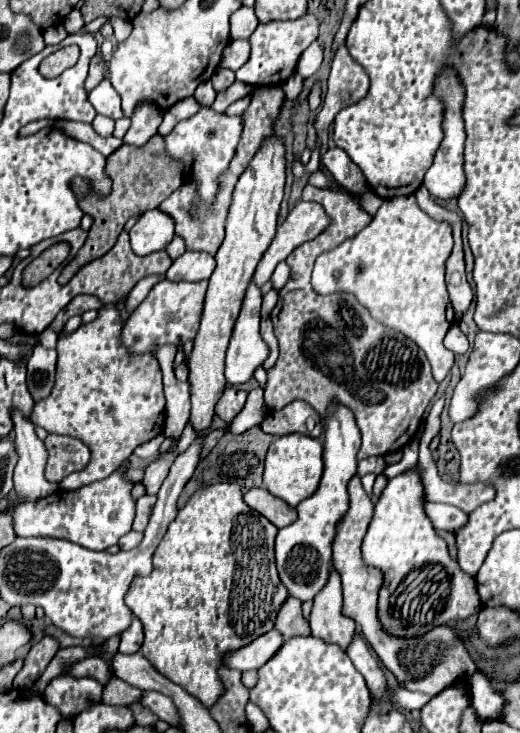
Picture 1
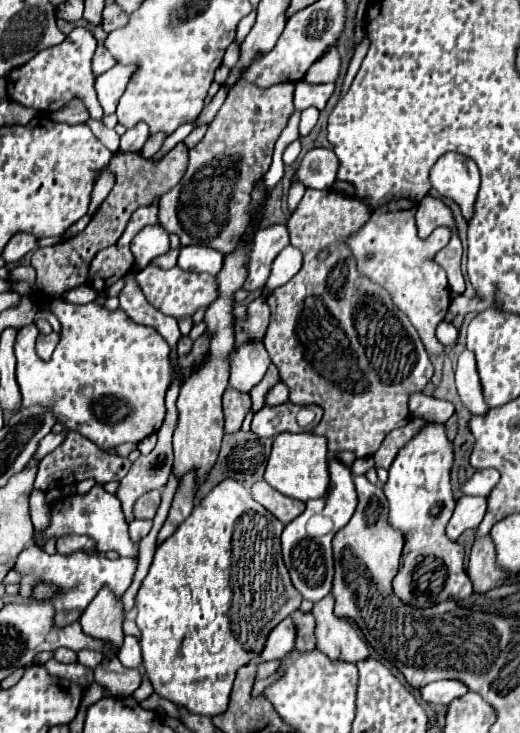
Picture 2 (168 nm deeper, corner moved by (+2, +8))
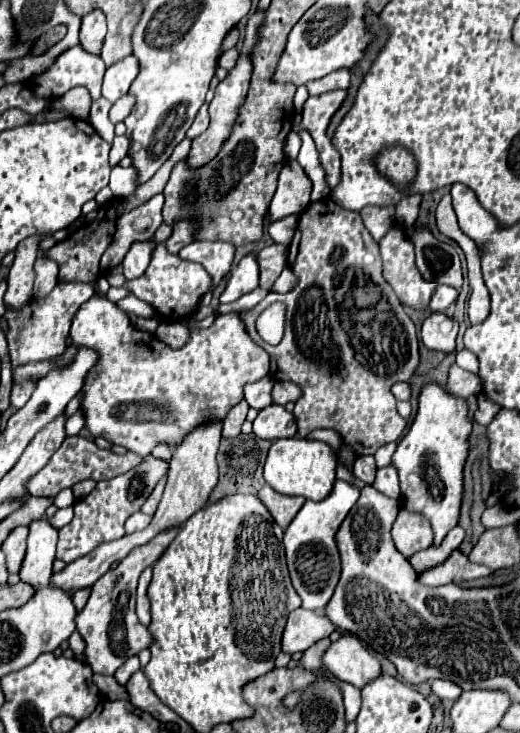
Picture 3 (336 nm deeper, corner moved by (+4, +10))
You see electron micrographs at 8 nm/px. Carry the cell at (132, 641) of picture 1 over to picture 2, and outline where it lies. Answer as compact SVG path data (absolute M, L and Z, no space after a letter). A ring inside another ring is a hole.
M126 635L118 659L124 667L142 667L142 653L140 653L140 643L136 637Z

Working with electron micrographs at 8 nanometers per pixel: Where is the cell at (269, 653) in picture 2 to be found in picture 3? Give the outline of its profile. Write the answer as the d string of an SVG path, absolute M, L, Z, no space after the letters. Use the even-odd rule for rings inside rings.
M300 607L288 615L282 633L282 651L290 655L296 651L304 651L308 649L308 645L312 645L312 641L328 637L332 631L334 625L326 615Z

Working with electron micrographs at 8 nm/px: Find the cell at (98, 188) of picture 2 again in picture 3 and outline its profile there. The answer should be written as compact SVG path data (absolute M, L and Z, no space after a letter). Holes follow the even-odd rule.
M126 135L114 137L112 151L110 151L110 167L116 167L128 155L128 149L130 149L130 141Z

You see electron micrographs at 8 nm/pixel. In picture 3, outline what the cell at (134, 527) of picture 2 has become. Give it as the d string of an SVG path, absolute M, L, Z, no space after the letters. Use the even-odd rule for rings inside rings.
M134 513L128 521L126 521L126 533L136 533L136 531L142 531L146 529L150 523L150 517L144 515L144 513Z

